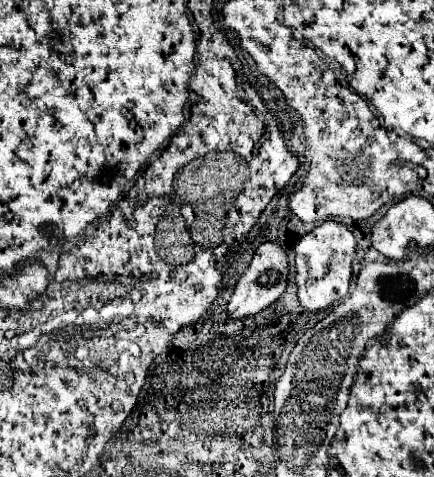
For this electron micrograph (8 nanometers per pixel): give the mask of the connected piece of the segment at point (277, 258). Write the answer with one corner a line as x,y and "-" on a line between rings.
264,242
256,248
254,258
248,266
248,270
240,276
240,280
236,282
234,294
226,306
228,314
232,318
244,318
244,316
252,316
260,310
268,308
274,303
280,294
286,290
286,282
288,282
288,252
276,244
276,242

